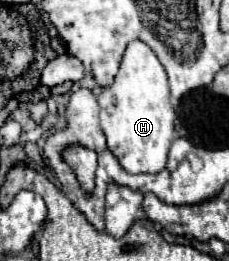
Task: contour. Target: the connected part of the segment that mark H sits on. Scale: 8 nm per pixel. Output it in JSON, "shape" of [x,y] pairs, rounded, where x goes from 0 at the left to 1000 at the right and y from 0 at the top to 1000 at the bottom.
{"shape":[[[611,153],[550,176],[498,322],[437,360],[445,498],[472,521],[472,567],[568,667],[707,659],[734,575],[760,536],[760,414],[742,398],[742,337],[725,268],[672,215],[664,184]]]}

